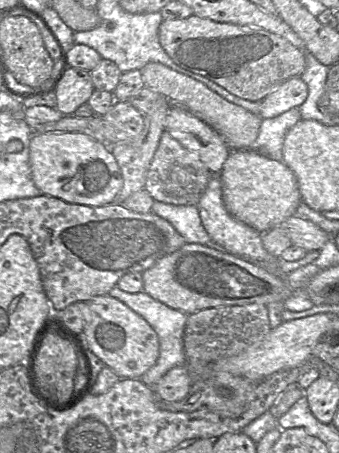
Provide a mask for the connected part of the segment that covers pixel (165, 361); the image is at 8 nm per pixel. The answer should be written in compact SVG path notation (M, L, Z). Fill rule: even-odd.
M115 286L109 291L108 295L123 302L130 309L142 316L158 335L159 357L154 366L141 377L144 384L150 388L154 388L160 378L162 378L170 369L185 365L184 330L188 314L155 300L145 292L128 293Z

